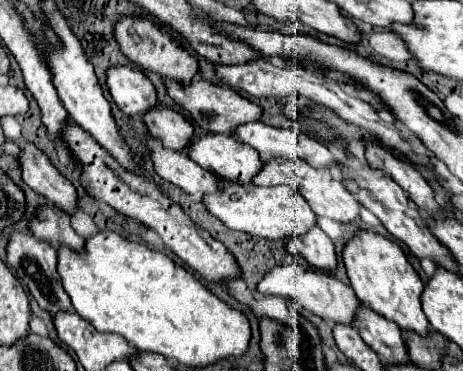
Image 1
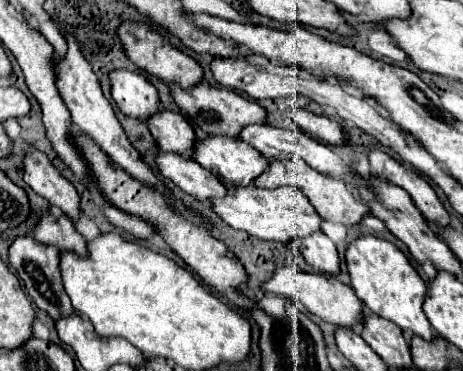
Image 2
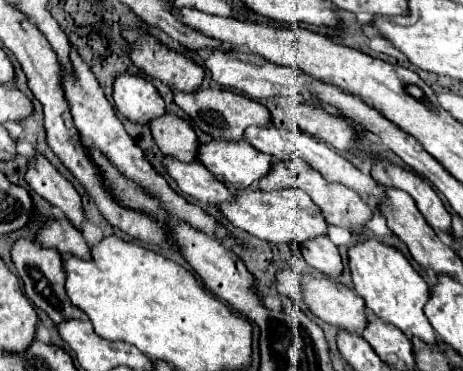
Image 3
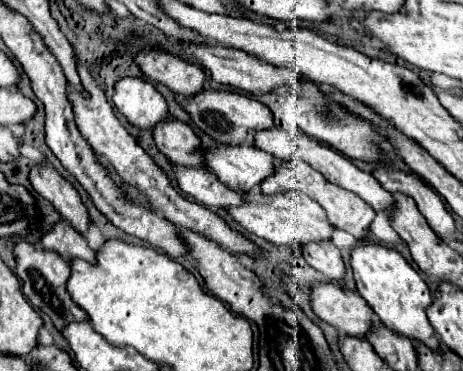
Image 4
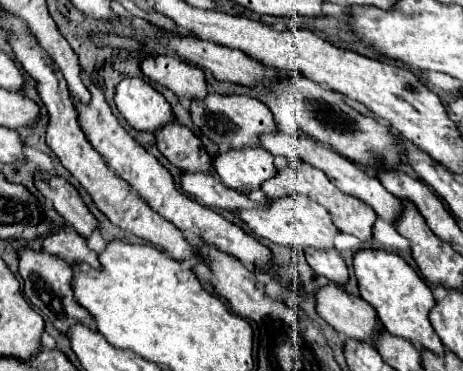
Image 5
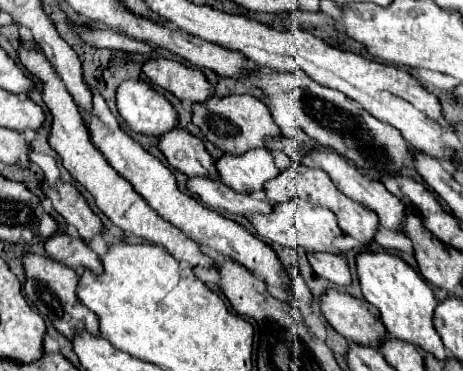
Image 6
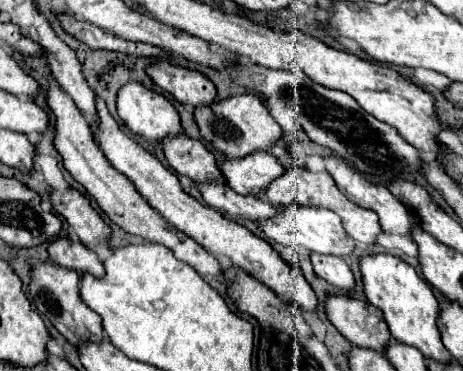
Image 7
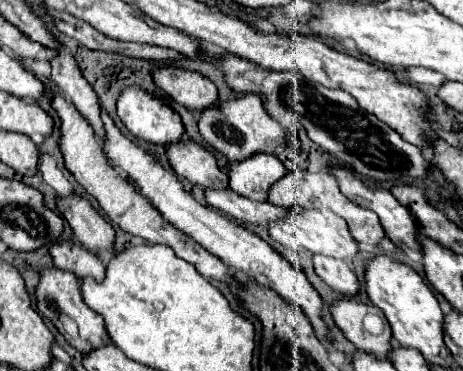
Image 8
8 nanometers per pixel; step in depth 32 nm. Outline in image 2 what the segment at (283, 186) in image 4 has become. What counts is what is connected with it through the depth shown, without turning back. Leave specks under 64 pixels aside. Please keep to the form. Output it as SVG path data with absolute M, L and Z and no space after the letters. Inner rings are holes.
M270 160L266 172L254 184L260 188L294 186L300 192L304 192L304 196L308 196L308 200L312 202L312 206L316 208L316 212L322 218L344 224L344 226L358 224L362 220L364 212L368 212L366 204L342 180L332 180L332 176L324 176L324 172L316 172L314 168L304 164L304 160Z

